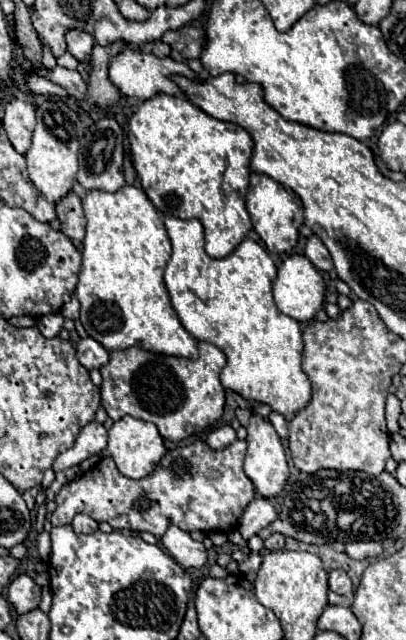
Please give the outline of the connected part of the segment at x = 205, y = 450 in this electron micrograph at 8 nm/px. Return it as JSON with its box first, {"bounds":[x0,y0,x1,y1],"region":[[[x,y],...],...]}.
{"bounds":[50,439,256,539],"region":[[[240,439],[222,451],[206,447],[204,441],[194,441],[192,445],[168,451],[148,477],[128,479],[116,469],[112,457],[104,455],[90,471],[60,489],[50,523],[54,527],[68,525],[74,515],[86,513],[98,523],[110,523],[118,531],[150,531],[156,539],[160,539],[170,525],[182,531],[230,533],[238,527],[242,511],[256,497],[254,483],[250,483],[242,467],[244,457],[246,441]]]}

